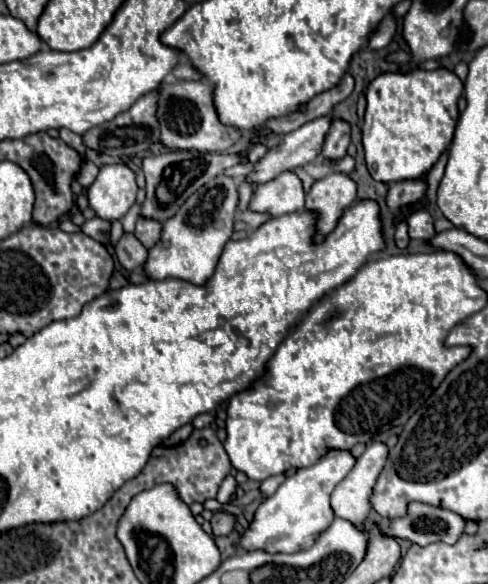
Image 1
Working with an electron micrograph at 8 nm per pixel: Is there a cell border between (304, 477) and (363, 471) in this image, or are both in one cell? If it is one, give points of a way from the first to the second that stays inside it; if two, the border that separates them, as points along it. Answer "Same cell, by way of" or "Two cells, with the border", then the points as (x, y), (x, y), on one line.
Two cells, with the border (331, 502), (332, 492), (334, 492), (336, 486), (340, 485), (340, 482), (344, 481), (344, 478), (348, 477), (352, 468), (356, 465), (357, 459)

